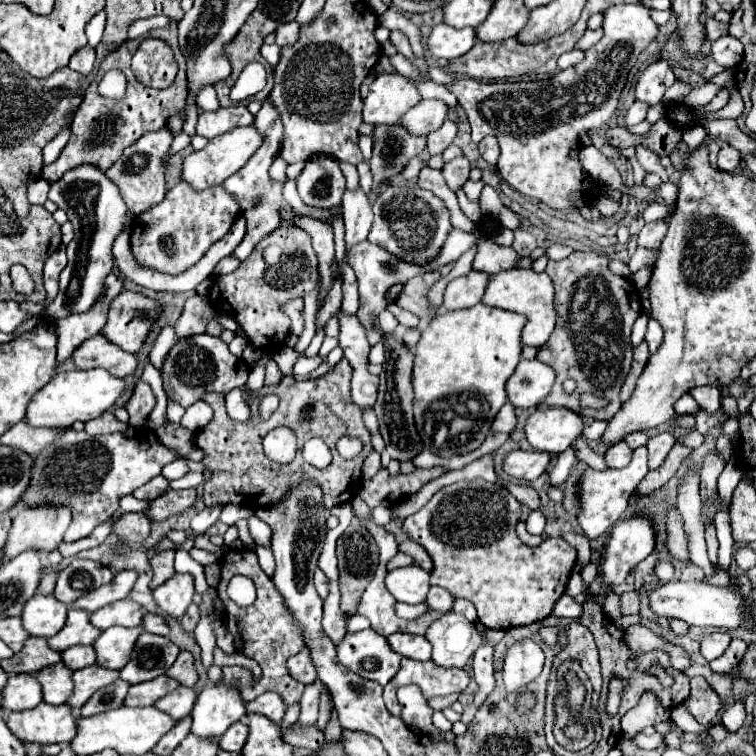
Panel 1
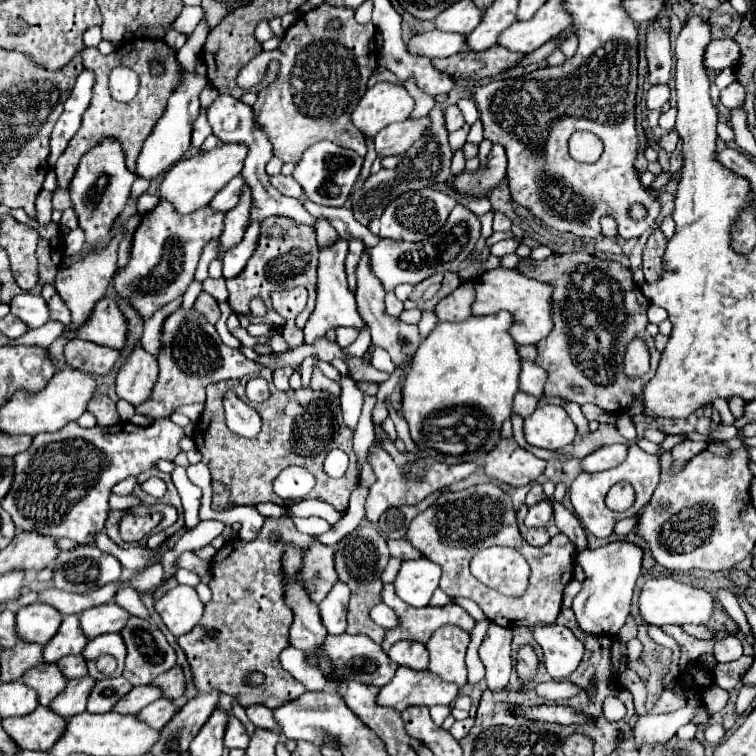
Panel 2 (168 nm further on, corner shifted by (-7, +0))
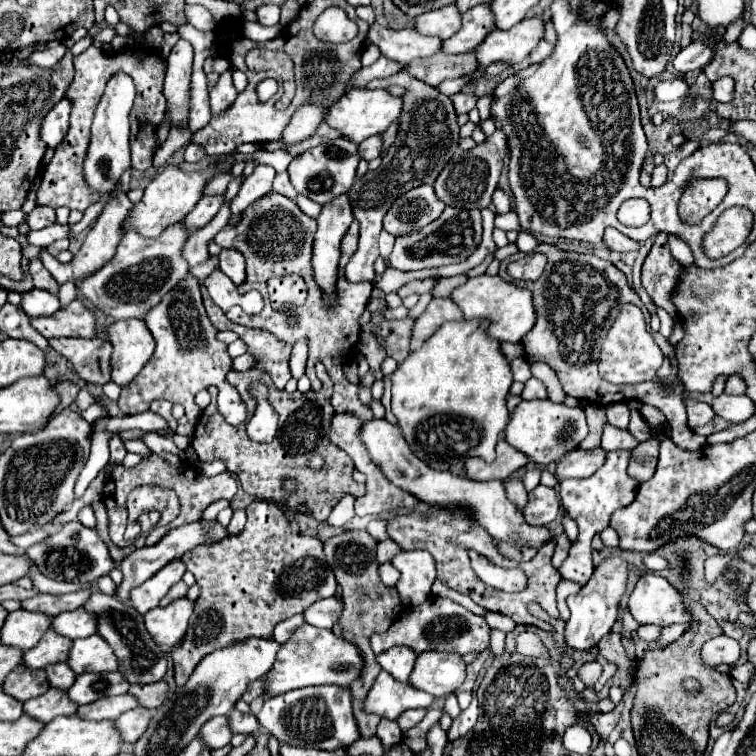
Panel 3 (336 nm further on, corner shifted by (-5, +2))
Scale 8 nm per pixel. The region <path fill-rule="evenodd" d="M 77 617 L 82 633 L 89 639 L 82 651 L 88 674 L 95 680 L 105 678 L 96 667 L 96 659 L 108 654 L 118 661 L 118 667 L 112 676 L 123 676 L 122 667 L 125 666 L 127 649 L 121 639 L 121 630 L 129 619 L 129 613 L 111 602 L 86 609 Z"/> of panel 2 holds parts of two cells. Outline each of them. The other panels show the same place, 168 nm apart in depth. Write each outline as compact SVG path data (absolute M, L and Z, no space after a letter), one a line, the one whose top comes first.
M111 602L86 609L77 617L82 633L84 633L85 638L90 640L99 635L105 635L105 633L121 632L129 619L129 613Z
M121 632L118 633L105 633L105 635L99 635L95 639L90 639L86 642L84 651L82 651L82 657L86 662L88 674L93 679L99 680L105 678L105 675L98 671L96 662L101 655L112 655L118 661L118 667L113 673L113 677L123 676L122 667L125 666L125 657L127 649L124 640L121 639Z

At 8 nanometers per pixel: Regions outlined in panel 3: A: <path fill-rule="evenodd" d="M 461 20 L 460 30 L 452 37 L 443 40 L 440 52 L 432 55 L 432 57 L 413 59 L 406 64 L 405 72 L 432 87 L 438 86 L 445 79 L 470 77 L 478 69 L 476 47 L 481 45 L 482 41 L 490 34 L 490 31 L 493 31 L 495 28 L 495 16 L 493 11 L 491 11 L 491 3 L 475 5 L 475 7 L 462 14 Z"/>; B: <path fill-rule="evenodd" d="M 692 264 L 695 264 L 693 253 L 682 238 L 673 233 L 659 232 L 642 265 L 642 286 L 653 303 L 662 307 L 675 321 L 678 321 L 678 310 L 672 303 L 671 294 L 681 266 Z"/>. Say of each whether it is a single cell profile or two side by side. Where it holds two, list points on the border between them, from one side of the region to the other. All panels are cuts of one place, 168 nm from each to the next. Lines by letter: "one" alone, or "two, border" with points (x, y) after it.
A: two, border (474, 50), (453, 54), (441, 51)
B: two, border (667, 234), (666, 244), (680, 266)

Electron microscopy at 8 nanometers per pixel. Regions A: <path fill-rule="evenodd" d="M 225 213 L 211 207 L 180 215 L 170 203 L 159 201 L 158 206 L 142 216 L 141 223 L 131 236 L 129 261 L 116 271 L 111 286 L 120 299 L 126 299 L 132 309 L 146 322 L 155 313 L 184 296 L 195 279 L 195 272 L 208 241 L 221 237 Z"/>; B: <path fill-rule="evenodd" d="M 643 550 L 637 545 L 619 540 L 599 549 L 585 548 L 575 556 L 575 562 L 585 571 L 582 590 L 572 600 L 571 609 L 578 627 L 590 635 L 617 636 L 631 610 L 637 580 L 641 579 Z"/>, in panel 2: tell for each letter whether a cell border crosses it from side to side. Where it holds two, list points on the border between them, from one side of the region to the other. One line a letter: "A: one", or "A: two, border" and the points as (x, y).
A: one
B: one

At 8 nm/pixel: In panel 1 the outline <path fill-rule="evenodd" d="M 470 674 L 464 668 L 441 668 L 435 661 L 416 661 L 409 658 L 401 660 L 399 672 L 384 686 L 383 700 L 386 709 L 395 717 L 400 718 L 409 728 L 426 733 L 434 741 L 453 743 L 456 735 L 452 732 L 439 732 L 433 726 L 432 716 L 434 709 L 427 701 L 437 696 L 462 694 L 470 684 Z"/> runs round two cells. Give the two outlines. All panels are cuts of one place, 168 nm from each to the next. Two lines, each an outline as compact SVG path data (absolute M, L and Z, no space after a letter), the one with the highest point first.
M401 660L399 672L384 686L383 700L386 709L395 717L401 717L397 691L401 686L415 685L425 699L449 694L462 694L470 684L470 674L464 668L441 668L435 661Z
M415 685L401 686L396 693L398 703L401 706L400 719L408 725L409 728L426 733L434 741L453 743L456 735L452 732L439 732L433 726L432 716L434 709L427 704L423 692Z

